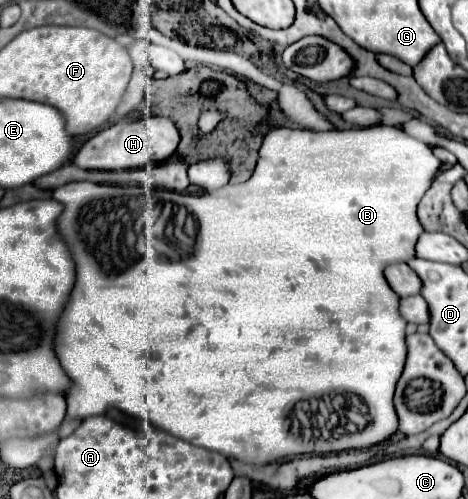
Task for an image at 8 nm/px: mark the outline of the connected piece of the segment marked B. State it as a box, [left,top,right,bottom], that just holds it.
[53,126,439,462]

